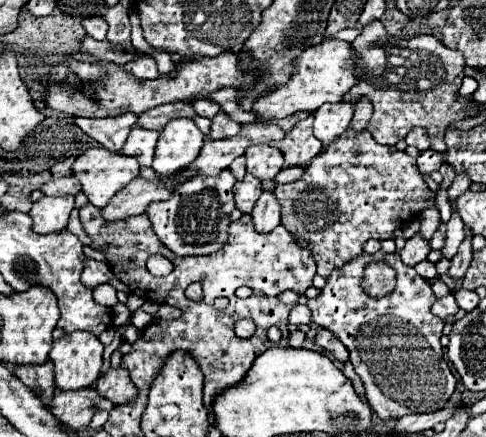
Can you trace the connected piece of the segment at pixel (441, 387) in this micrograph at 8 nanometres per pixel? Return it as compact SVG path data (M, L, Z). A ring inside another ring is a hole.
M381 249L373 255L361 253L359 257L351 259L343 267L335 269L327 277L327 285L321 289L319 297L309 299L307 307L311 309L311 321L327 331L331 331L351 353L351 363L355 367L355 373L363 379L365 391L367 391L367 403L371 409L383 419L399 419L407 413L429 413L437 411L447 405L449 397L455 391L457 379L453 377L449 365L443 359L443 349L439 343L443 321L431 313L431 303L435 301L435 295L431 291L431 283L417 275L417 271L405 263L401 263L397 253L383 253ZM371 261L385 261L397 271L397 289L389 293L387 297L373 299L363 293L361 279L367 263Z

